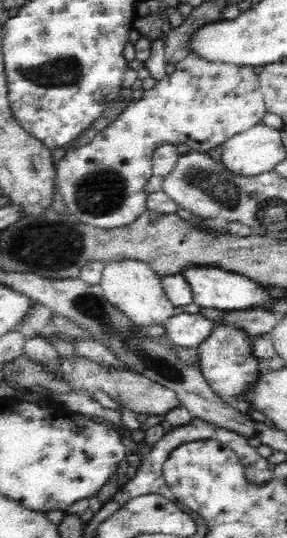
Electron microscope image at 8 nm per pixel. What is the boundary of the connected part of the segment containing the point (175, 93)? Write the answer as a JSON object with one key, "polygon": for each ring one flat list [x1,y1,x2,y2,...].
{"polygon":[[191,52,188,53,186,58,181,59,178,64,175,64,175,66,176,70,173,74,170,74,170,76,166,75,164,79,157,82,156,86,146,91,138,102,132,102,109,126,98,132,97,136,90,143,86,143,85,146,80,146,76,149,68,149,66,155,57,163,54,180,56,188,66,203,66,212,72,214,76,218,76,222,82,222,97,229,116,229,133,224,144,212,147,212,148,193,144,190,144,186,146,186,146,183,153,175,152,156,154,150,159,149,160,146,164,146,164,142,166,142,172,146,186,144,190,149,206,154,210,149,223,145,232,136,236,136,236,134,257,126,267,113,265,98,259,88,259,75,254,72,253,66,236,66,232,63,208,62,206,58,200,58,198,54,192,54]]}

